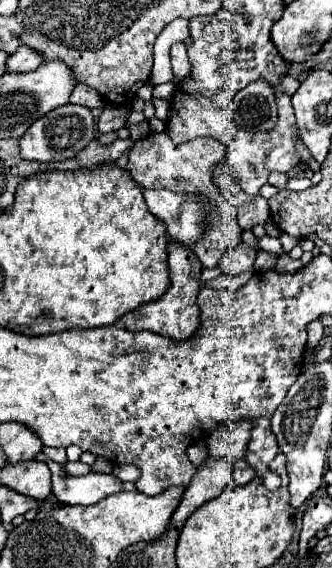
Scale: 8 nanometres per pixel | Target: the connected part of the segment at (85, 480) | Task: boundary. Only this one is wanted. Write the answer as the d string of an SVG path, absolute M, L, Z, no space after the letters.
M39 453L37 459L49 467L53 479L53 495L61 505L93 505L123 489L123 483L113 475L87 473L83 477L73 477L61 463L51 461L43 453Z

